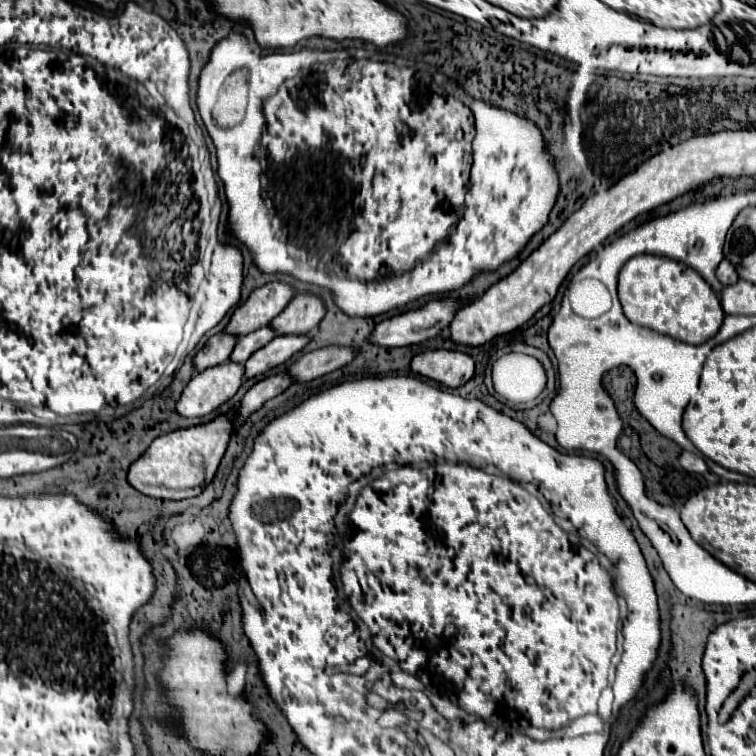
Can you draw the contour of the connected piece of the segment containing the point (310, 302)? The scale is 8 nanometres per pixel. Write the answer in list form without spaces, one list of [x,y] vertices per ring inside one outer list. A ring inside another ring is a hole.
[[[304,292],[296,294],[286,310],[272,320],[276,334],[308,334],[318,328],[318,322],[324,318],[326,306],[324,300],[316,294]]]

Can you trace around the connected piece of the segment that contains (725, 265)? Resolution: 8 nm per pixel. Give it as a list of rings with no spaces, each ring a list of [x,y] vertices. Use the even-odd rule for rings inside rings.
[[[722,260],[718,270],[716,270],[716,276],[718,280],[724,284],[724,286],[730,286],[730,284],[736,284],[738,282],[738,274],[736,274],[736,268],[728,262],[728,260]]]

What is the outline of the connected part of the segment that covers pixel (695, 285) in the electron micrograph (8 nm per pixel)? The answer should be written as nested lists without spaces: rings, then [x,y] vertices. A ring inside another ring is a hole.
[[[634,256],[620,270],[618,296],[630,322],[678,338],[688,344],[702,344],[712,338],[724,320],[720,298],[712,286],[690,266],[666,256]]]

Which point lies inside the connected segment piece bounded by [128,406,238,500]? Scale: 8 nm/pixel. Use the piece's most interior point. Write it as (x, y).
(163, 471)

